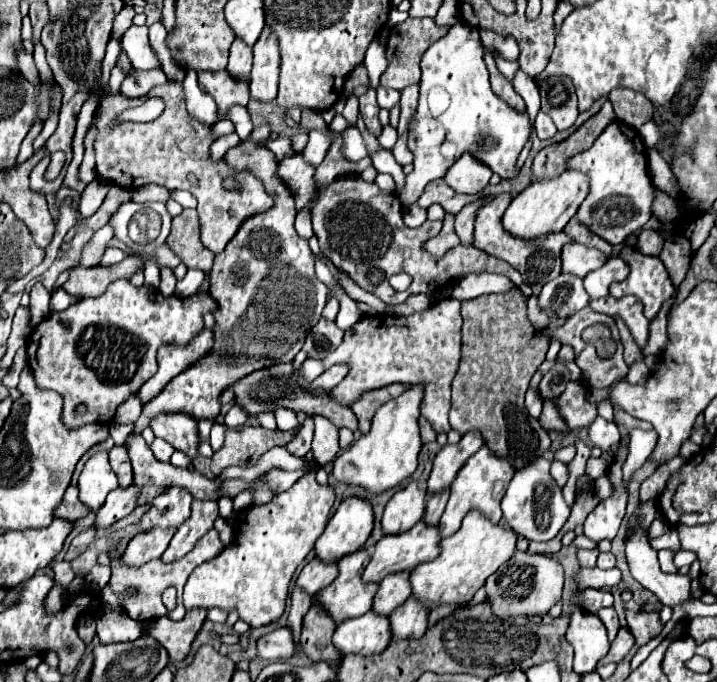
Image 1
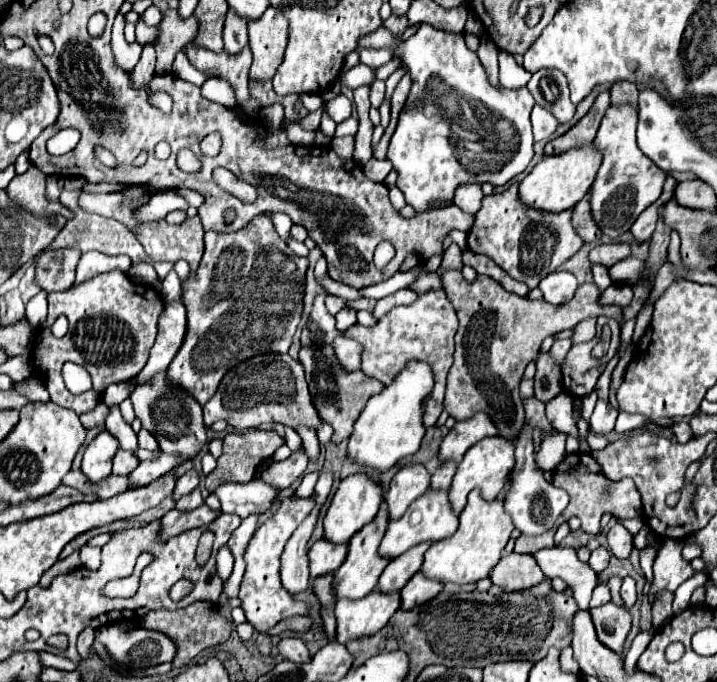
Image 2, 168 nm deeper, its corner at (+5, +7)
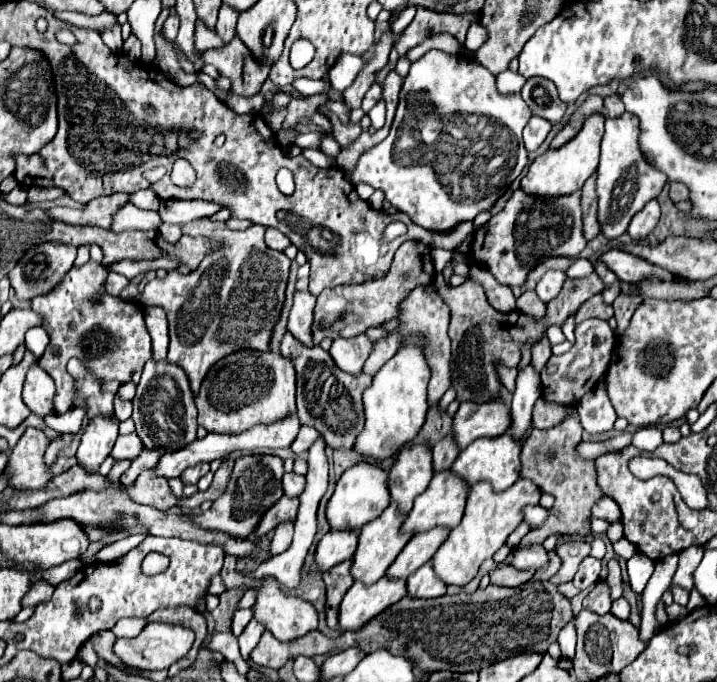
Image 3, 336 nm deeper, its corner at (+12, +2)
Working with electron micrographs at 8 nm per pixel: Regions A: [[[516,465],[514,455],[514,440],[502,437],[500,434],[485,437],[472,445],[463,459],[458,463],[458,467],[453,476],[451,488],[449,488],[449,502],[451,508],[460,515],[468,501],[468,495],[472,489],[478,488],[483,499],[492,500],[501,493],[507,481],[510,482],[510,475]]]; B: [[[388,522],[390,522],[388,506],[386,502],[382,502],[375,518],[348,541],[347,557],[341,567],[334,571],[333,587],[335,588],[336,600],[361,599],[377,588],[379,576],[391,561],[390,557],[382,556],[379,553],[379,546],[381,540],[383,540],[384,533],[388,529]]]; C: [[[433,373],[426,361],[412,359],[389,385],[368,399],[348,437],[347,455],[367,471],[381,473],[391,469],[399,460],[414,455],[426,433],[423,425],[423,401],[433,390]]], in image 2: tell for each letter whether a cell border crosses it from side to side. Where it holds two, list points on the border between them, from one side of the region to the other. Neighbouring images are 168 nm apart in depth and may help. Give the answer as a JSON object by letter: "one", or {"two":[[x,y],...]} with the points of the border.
{"A":"one","B":"one","C":"one"}

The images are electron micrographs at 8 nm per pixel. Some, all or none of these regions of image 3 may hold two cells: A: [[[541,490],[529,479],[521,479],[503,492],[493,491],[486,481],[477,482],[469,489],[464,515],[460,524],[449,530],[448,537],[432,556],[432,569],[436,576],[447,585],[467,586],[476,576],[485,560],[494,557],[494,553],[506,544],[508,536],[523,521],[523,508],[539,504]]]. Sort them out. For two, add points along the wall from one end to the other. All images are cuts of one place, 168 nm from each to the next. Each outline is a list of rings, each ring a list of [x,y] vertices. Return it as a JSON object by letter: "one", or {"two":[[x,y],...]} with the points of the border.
{"A":"one"}

